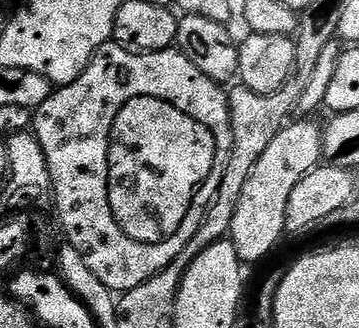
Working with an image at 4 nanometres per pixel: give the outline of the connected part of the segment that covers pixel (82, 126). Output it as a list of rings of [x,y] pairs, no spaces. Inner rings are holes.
[[[114,41],[106,43],[89,61],[89,65],[77,77],[77,81],[64,83],[56,86],[51,92],[49,101],[45,105],[38,107],[33,113],[33,130],[37,141],[41,141],[41,149],[45,149],[45,161],[49,165],[49,177],[51,178],[50,194],[55,195],[55,211],[59,214],[58,230],[67,241],[67,246],[77,249],[82,255],[87,256],[89,269],[93,269],[93,274],[101,285],[105,285],[112,293],[122,293],[129,289],[137,289],[137,285],[145,285],[149,277],[161,273],[175,260],[193,241],[197,229],[201,229],[203,218],[206,217],[211,203],[215,200],[217,189],[221,185],[223,168],[227,166],[231,156],[231,146],[233,145],[233,133],[231,132],[231,106],[227,100],[228,92],[220,84],[213,82],[189,57],[185,57],[178,49],[168,49],[165,51],[129,51],[122,47],[120,43]],[[137,97],[153,97],[181,109],[193,121],[201,121],[213,133],[215,138],[215,160],[213,169],[209,177],[197,189],[197,193],[191,202],[189,213],[185,213],[185,221],[165,241],[156,243],[142,243],[133,241],[117,225],[113,217],[113,209],[109,205],[109,149],[111,148],[111,126],[121,113],[121,109],[129,101]]]

